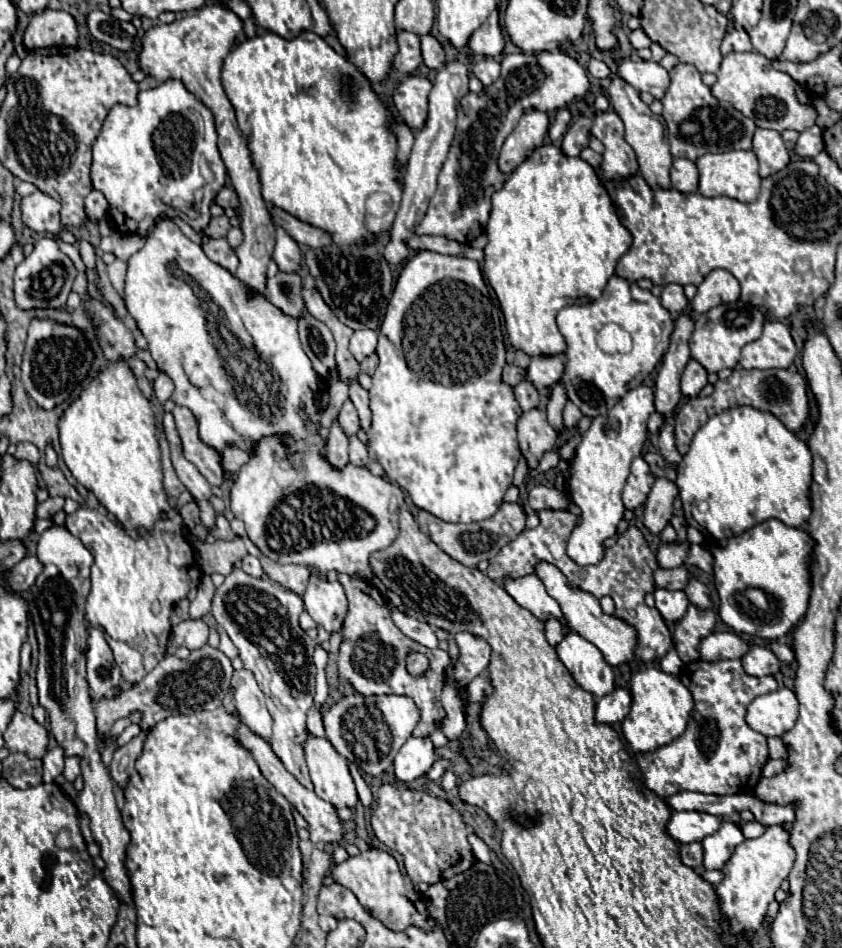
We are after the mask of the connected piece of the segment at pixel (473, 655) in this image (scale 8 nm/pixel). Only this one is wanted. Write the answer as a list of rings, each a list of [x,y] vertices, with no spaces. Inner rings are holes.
[[[459,633],[459,635],[455,635],[455,641],[459,645],[459,661],[451,675],[461,685],[467,685],[473,677],[477,677],[479,673],[483,673],[487,669],[491,649],[483,639],[475,637],[471,633]]]

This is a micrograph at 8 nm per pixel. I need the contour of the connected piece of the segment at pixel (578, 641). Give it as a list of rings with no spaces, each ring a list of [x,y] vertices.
[[[565,635],[557,645],[557,653],[577,685],[591,695],[601,699],[615,689],[611,665],[605,663],[601,651],[581,635]]]

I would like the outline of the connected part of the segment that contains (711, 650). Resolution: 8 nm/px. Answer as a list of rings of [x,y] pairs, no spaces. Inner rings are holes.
[[[711,633],[707,635],[701,645],[699,653],[703,661],[721,661],[721,659],[741,659],[749,651],[749,645],[745,639],[741,639],[735,633]]]

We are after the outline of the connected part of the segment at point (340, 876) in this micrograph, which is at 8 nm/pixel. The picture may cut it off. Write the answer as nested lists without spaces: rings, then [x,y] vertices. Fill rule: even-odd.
[[[367,849],[355,857],[349,857],[347,861],[333,867],[333,879],[353,891],[363,909],[391,931],[401,931],[409,925],[417,925],[421,929],[431,929],[437,925],[437,921],[429,917],[421,895],[415,893],[411,879],[407,875],[401,875],[397,861],[385,851]]]

